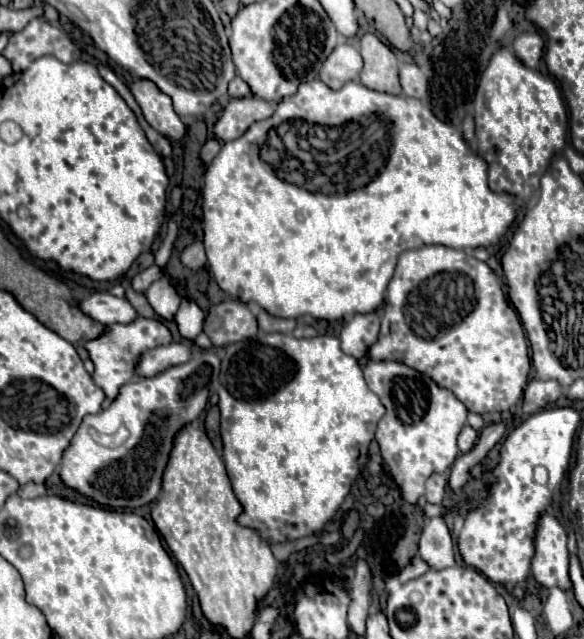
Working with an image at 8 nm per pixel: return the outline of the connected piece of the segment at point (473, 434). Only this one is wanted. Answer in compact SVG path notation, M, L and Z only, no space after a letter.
M469 424L463 426L463 430L461 430L461 434L459 434L459 450L461 450L461 452L469 452L469 450L475 446L477 436L479 436L479 432L473 430Z

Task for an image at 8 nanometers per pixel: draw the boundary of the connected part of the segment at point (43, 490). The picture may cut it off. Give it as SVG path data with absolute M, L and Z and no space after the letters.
M25 484L25 486L21 486L21 490L19 490L19 496L23 496L23 498L37 498L37 496L43 496L43 494L47 494L47 486L45 484Z

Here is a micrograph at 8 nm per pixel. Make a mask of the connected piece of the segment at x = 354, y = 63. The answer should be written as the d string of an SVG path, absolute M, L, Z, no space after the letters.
M343 42L343 44L337 44L333 48L333 52L327 56L327 60L321 66L319 76L329 88L337 90L345 82L357 80L361 66L363 66L363 60L361 60L359 50L347 42Z

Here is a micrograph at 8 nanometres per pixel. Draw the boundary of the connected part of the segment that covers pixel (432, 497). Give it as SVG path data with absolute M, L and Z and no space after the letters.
M431 474L427 480L427 490L425 496L431 504L439 504L445 496L447 490L447 476L445 474Z

